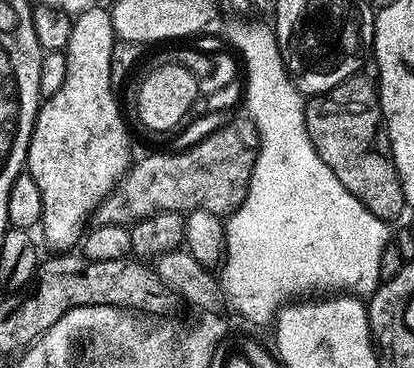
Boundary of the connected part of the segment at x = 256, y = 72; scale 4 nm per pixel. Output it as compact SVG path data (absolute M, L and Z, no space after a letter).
M253 21L250 25L231 26L229 37L233 40L232 48L243 62L243 105L249 108L248 116L257 126L259 144L247 195L241 206L228 214L224 222L223 264L219 269L223 289L233 295L237 313L253 317L257 325L264 321L272 322L278 310L298 299L308 298L305 297L308 293L368 298L383 281L381 260L386 245L391 241L390 226L371 215L371 211L367 211L367 207L363 207L363 203L359 203L359 199L355 199L355 195L335 179L331 167L319 159L307 135L306 98L285 70L276 32L270 26L268 29Z

